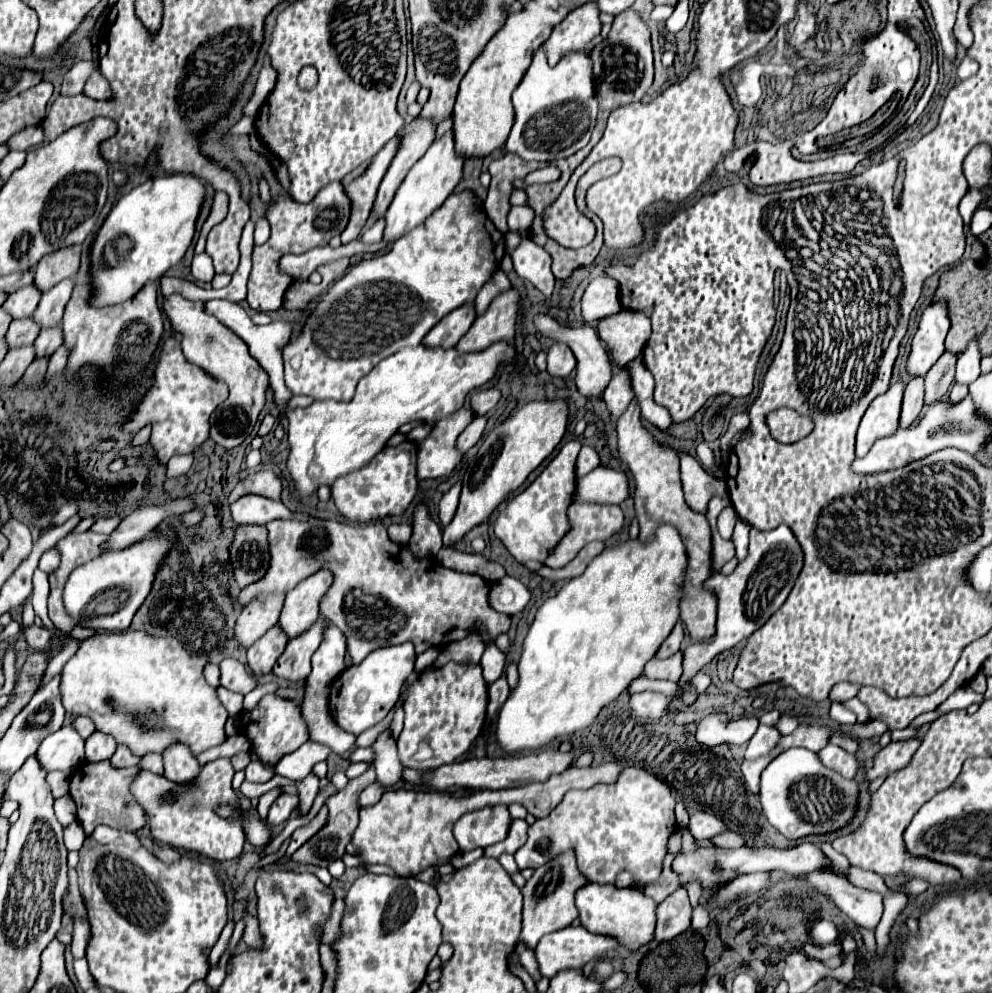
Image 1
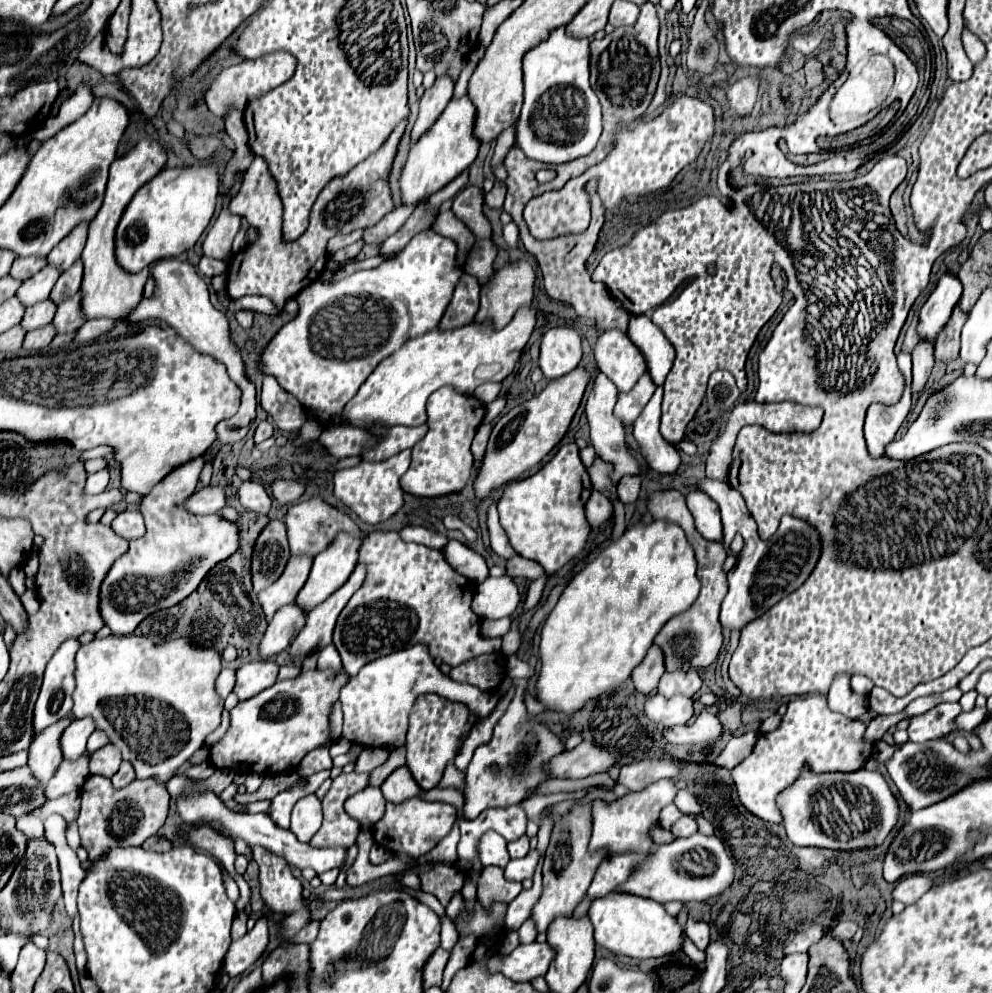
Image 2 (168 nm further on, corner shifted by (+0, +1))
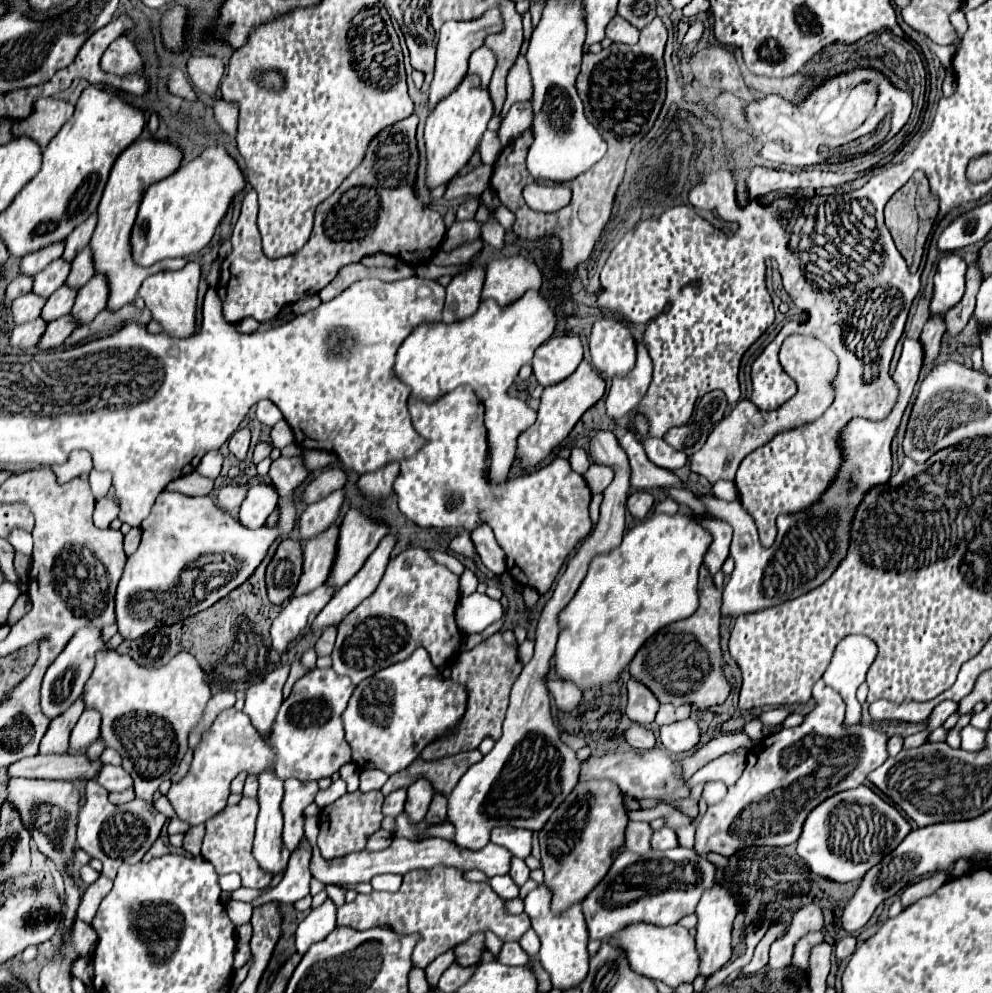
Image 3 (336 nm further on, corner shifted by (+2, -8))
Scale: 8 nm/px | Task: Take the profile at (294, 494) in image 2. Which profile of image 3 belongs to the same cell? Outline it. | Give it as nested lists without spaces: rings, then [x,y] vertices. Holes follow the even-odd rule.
[[[327,468],[327,470],[323,470],[323,472],[319,474],[319,478],[315,478],[315,480],[307,486],[307,490],[303,492],[303,500],[305,500],[307,504],[317,502],[317,500],[329,496],[333,490],[343,488],[345,484],[347,484],[347,474],[345,474],[343,468]]]

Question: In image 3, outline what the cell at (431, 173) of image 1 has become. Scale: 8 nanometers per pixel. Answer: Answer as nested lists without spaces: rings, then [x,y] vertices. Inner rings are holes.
[[[465,74],[461,84],[445,96],[435,108],[429,110],[425,124],[425,144],[427,144],[427,184],[435,188],[449,182],[477,150],[477,144],[487,130],[487,122],[493,116],[493,102],[489,90],[481,86],[477,74]]]

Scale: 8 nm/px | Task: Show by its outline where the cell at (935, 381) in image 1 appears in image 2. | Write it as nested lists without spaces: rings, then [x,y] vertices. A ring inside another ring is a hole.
[[[959,309],[953,311],[951,319],[939,333],[939,339],[935,341],[935,361],[951,363],[959,357],[959,335],[961,335],[961,327],[965,325],[965,319],[967,315],[963,311]]]

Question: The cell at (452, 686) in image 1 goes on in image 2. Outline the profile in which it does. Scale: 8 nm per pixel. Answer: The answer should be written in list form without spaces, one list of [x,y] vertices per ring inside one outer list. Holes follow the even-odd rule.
[[[435,693],[419,695],[411,713],[409,713],[409,729],[407,729],[407,767],[419,787],[433,789],[439,779],[443,777],[445,765],[457,755],[461,747],[461,737],[467,729],[471,711],[465,703],[455,703],[449,699],[443,699]]]

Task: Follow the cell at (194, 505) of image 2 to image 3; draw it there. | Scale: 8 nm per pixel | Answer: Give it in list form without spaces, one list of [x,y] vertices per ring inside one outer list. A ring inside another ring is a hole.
[[[243,484],[243,486],[225,486],[225,488],[221,488],[221,492],[217,496],[217,502],[225,510],[239,508],[241,502],[245,500],[245,496],[247,496],[247,490],[249,490],[249,484]]]

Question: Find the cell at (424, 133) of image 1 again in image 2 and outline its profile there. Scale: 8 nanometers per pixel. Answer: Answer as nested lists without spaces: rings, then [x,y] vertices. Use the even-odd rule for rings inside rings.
[[[441,77],[433,83],[431,89],[427,89],[419,101],[419,115],[411,131],[411,147],[419,141],[421,135],[425,135],[433,123],[439,119],[443,109],[453,97],[453,81],[449,77]]]

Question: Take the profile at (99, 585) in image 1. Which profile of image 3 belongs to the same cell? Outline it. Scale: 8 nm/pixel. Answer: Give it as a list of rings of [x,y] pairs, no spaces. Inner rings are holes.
[[[281,456],[271,464],[269,478],[281,490],[281,504],[277,524],[257,530],[245,528],[227,510],[215,504],[213,496],[185,496],[177,492],[163,492],[149,518],[141,526],[141,544],[135,554],[127,558],[125,572],[117,586],[115,614],[119,634],[125,640],[139,638],[157,626],[171,626],[197,612],[207,610],[243,582],[247,582],[255,568],[263,562],[271,544],[285,538],[297,526],[295,490],[305,482],[309,470],[303,458]]]

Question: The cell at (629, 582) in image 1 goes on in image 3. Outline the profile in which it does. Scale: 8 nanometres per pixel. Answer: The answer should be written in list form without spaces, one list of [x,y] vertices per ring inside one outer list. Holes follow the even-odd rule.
[[[679,512],[673,516],[651,514],[647,520],[635,524],[623,536],[623,542],[617,548],[607,554],[595,556],[575,598],[559,616],[559,624],[563,628],[555,650],[555,670],[559,678],[571,680],[579,688],[609,684],[625,666],[629,666],[635,652],[659,628],[689,618],[697,610],[697,574],[709,544],[709,530],[705,530],[695,518]]]

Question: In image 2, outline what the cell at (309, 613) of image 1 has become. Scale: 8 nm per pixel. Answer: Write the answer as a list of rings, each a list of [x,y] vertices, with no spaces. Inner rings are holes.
[[[341,535],[339,541],[331,543],[313,559],[313,567],[307,583],[295,597],[297,607],[307,615],[319,603],[323,603],[331,593],[335,593],[353,573],[357,565],[359,539],[351,535]]]

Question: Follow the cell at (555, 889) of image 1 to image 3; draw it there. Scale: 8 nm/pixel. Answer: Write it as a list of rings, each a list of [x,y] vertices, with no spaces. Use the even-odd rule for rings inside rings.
[[[611,780],[577,782],[573,792],[551,814],[539,832],[541,866],[545,872],[545,886],[553,892],[551,908],[561,912],[579,904],[597,882],[605,878],[615,856],[625,846],[625,828],[629,816],[621,790]]]

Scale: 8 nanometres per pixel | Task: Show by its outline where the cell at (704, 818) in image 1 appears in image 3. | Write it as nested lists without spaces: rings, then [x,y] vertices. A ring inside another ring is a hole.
[[[663,826],[659,830],[653,832],[651,836],[651,848],[653,850],[669,850],[669,848],[677,848],[677,836],[669,826]]]

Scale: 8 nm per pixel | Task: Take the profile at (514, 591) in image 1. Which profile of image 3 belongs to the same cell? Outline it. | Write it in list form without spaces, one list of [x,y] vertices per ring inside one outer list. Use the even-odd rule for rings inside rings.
[[[475,592],[471,596],[461,596],[455,610],[455,624],[463,634],[477,634],[503,616],[505,612],[501,602]]]

